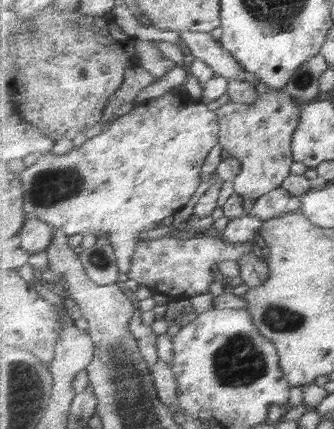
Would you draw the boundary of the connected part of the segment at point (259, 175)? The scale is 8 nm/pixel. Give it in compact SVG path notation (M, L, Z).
M264 89L262 100L258 100L256 104L240 104L230 101L221 106L215 112L219 113L221 125L221 140L223 150L230 157L242 160L243 169L239 177L234 180L235 192L244 198L253 198L256 201L268 193L282 188L287 178L292 172L295 164L295 156L293 155L293 141L295 140L296 130L300 127L300 119L302 119L303 105L295 100L285 90L270 91Z

